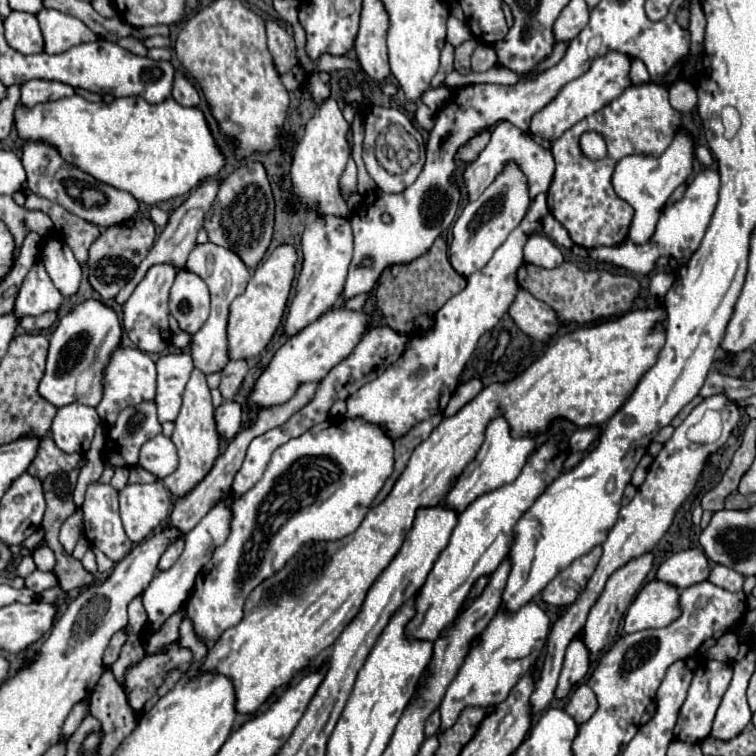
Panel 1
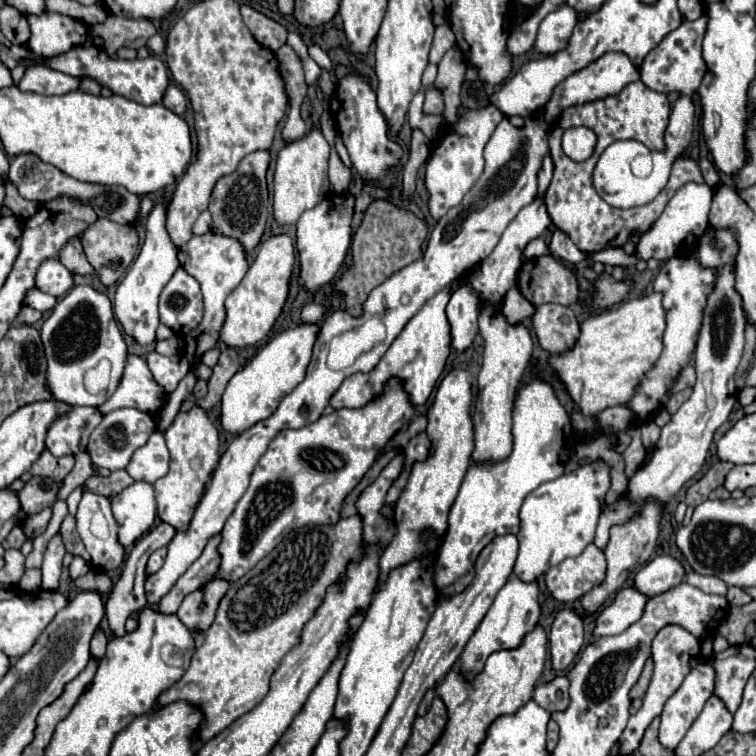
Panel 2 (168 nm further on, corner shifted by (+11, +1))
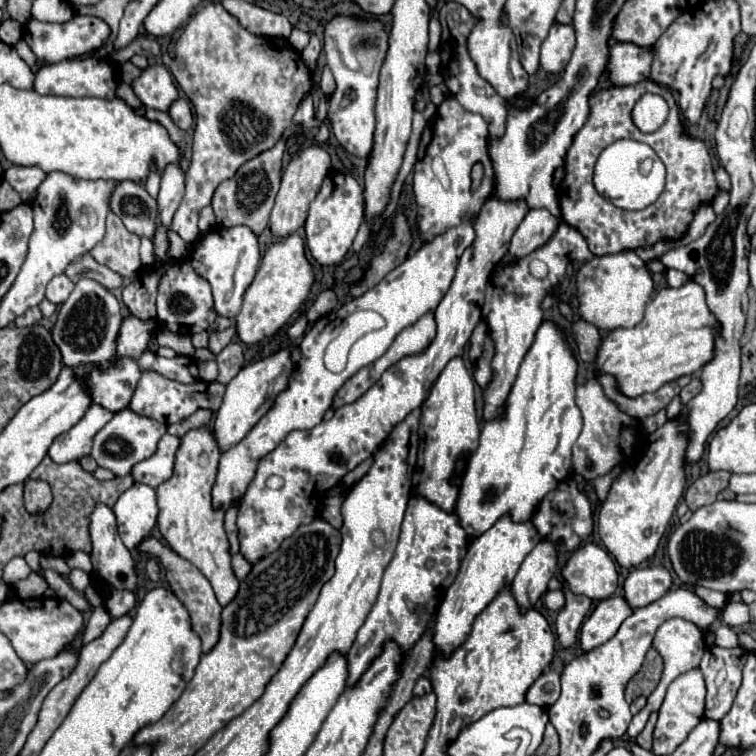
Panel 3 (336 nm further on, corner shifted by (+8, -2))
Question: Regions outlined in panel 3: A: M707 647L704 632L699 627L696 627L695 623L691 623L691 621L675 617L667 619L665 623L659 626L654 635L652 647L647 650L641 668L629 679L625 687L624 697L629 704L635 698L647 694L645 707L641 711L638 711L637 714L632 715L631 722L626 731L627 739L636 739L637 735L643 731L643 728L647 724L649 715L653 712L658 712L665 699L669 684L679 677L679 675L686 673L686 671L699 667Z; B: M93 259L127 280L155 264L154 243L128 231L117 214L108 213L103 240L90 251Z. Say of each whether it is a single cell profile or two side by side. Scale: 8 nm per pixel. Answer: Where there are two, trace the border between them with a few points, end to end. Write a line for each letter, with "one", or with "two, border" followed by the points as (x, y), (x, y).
A: two, border (652, 645), (662, 659), (663, 669), (656, 686), (646, 693)
B: two, border (140, 238), (139, 260), (143, 268)

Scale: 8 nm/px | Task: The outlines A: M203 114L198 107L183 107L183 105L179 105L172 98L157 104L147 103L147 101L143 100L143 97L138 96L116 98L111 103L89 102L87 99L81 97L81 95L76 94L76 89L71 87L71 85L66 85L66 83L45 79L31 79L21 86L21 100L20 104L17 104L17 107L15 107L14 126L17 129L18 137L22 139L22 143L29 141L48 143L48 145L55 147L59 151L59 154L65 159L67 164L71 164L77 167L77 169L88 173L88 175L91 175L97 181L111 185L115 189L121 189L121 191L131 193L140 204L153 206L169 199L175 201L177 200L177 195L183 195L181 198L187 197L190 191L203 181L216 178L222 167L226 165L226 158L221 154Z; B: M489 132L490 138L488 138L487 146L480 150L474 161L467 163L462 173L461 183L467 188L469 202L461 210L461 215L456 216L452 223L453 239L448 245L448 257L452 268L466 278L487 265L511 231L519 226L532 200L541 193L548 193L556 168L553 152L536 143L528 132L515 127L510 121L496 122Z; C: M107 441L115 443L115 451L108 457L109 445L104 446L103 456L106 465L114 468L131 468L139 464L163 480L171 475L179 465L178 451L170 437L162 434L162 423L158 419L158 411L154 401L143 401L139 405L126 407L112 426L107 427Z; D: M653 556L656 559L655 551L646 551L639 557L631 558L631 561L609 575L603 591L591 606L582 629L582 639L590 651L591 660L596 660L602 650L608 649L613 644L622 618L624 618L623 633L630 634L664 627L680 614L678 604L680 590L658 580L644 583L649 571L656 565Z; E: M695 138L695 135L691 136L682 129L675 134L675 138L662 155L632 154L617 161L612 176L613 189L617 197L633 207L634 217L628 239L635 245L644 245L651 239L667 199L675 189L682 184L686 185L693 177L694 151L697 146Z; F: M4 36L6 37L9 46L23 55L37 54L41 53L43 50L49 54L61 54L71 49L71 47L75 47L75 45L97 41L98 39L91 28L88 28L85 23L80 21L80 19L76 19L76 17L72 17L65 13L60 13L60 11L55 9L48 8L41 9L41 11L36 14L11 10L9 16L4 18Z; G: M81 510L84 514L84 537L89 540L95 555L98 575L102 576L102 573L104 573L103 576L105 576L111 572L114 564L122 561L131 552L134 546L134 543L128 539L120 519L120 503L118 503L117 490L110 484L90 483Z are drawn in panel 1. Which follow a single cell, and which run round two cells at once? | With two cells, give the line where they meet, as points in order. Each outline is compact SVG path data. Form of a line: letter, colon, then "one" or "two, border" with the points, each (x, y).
A: two, border (75, 94), (56, 100), (46, 100), (29, 107), (20, 104)
B: two, border (532, 199), (529, 182), (521, 167), (514, 160), (509, 160), (482, 193), (469, 202)
C: two, border (161, 434), (150, 438), (140, 447), (137, 457), (138, 463)
D: two, border (645, 583), (635, 593), (623, 614), (624, 617)
E: one
F: two, border (36, 14), (41, 32), (44, 49)
G: two, border (91, 547), (93, 545), (99, 549), (114, 563)

